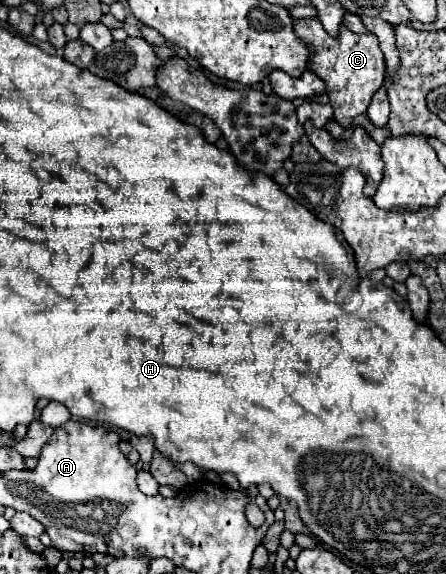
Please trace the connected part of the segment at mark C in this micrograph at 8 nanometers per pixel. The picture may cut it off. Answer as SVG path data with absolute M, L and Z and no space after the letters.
M299 19L293 23L293 31L303 43L313 49L309 69L319 75L327 85L329 103L333 107L333 117L341 127L349 127L353 117L367 111L373 93L385 81L385 59L379 49L375 35L357 35L341 25L339 37L327 35L319 19Z

